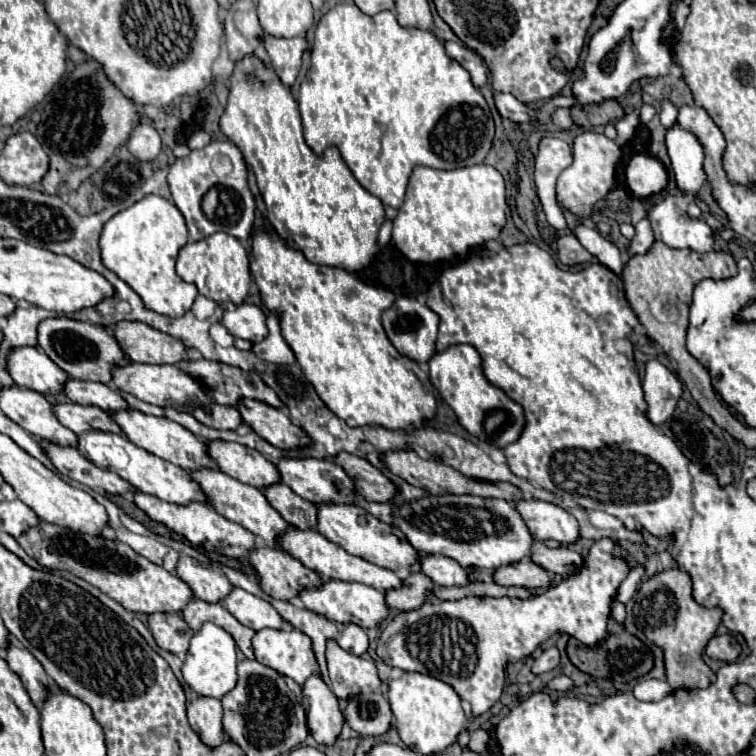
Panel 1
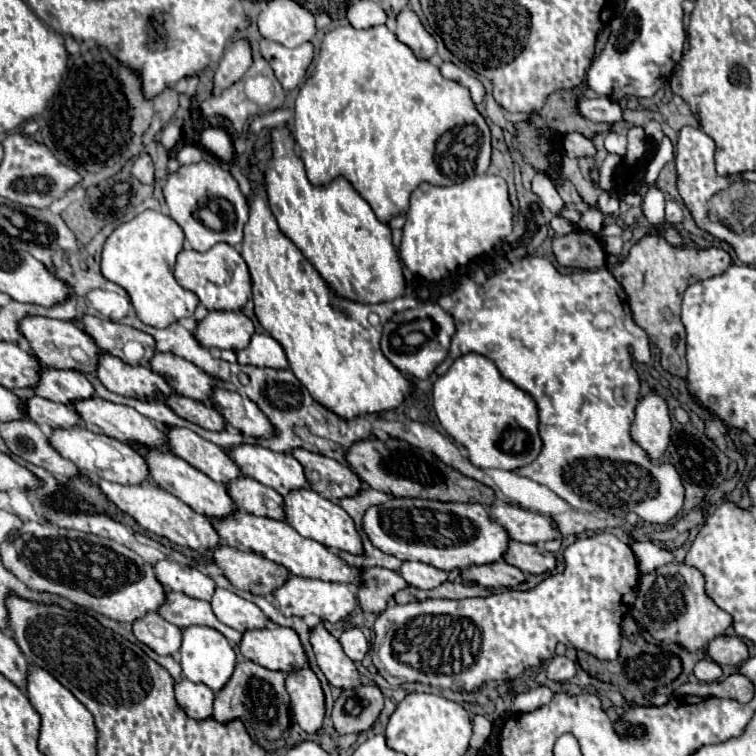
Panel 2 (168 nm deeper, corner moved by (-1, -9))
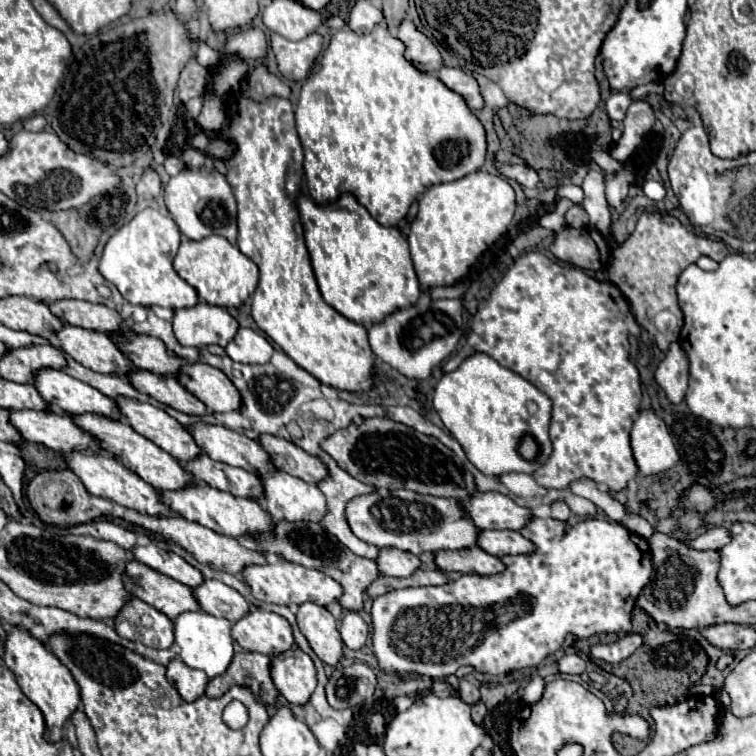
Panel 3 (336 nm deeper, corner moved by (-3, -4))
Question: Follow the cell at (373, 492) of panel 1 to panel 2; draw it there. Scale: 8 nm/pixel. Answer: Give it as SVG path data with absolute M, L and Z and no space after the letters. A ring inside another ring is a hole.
M303 448L293 450L293 456L303 464L309 476L309 488L317 490L325 498L351 498L363 492L361 478L333 458L307 452Z

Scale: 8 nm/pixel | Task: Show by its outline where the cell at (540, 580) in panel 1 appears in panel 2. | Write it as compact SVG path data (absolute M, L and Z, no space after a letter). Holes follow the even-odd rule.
M499 560L497 564L485 564L481 568L463 570L463 580L477 582L485 588L513 588L523 584L527 576L519 568L507 564L505 560Z

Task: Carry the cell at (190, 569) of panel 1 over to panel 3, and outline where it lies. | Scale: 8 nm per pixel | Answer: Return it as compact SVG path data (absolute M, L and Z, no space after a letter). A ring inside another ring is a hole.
M153 543L139 545L139 547L135 545L131 549L131 553L139 563L143 563L143 565L147 565L147 567L187 585L187 587L197 587L199 583L205 581L201 571L195 569L193 565L189 565L183 557L175 555L173 551L165 551Z

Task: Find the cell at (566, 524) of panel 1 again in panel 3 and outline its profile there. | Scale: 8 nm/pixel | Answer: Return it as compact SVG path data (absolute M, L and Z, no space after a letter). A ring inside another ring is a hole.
M479 493L461 499L461 509L479 529L513 529L519 531L529 519L531 511L519 507L511 497L501 493Z

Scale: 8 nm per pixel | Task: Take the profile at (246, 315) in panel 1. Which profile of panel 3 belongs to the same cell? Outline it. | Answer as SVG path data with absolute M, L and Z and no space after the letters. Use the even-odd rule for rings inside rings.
M205 301L187 309L175 309L173 315L175 339L181 345L191 347L211 343L225 347L231 341L231 335L235 335L237 327L237 321L223 307L215 307Z

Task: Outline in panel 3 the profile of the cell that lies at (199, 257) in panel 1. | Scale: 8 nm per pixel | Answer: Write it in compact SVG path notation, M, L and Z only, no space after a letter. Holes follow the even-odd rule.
M211 235L201 241L183 239L173 259L173 267L181 279L185 279L191 287L197 289L203 301L227 309L239 307L255 291L259 279L257 265L221 235Z

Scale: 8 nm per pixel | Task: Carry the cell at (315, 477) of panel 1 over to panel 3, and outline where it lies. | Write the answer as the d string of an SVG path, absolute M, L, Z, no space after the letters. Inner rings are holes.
M203 421L185 425L185 429L191 433L193 441L201 447L201 451L209 455L213 461L241 467L245 471L257 469L259 475L277 471L267 451L263 451L259 441L255 439L249 439L223 425L209 425Z

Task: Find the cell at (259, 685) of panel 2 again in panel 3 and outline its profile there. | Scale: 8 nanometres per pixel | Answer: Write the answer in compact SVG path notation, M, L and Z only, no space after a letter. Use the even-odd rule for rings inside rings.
M251 651L235 653L227 671L223 675L209 679L205 695L219 697L219 695L223 695L223 691L233 687L235 683L243 683L243 685L251 687L251 681L253 681L251 691L255 691L257 695L259 693L277 695L271 673L269 673L269 661L271 661L269 655L263 655L263 653L251 653Z

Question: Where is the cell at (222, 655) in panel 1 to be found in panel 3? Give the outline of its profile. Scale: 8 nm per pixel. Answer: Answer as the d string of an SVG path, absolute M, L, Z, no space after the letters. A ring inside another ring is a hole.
M187 611L175 619L175 643L181 653L179 659L199 671L205 671L207 677L223 675L233 659L233 639L231 639L231 623L223 617L207 615L205 611Z

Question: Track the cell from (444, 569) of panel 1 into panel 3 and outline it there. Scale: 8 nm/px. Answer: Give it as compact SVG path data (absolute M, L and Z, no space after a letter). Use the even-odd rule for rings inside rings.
M395 547L379 549L375 563L377 563L379 573L389 575L389 577L407 577L419 569L419 559L415 555L395 549Z

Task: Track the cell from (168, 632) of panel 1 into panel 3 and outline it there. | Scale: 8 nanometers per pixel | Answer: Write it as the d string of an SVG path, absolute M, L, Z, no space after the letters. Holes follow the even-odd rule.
M131 597L115 615L115 631L129 639L141 641L147 647L169 649L175 641L173 621L155 607Z

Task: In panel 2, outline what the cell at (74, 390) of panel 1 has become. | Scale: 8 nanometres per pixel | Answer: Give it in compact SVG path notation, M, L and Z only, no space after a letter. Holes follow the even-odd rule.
M43 368L41 380L37 382L37 388L35 388L35 394L41 398L69 406L71 402L93 398L95 388L81 372Z

